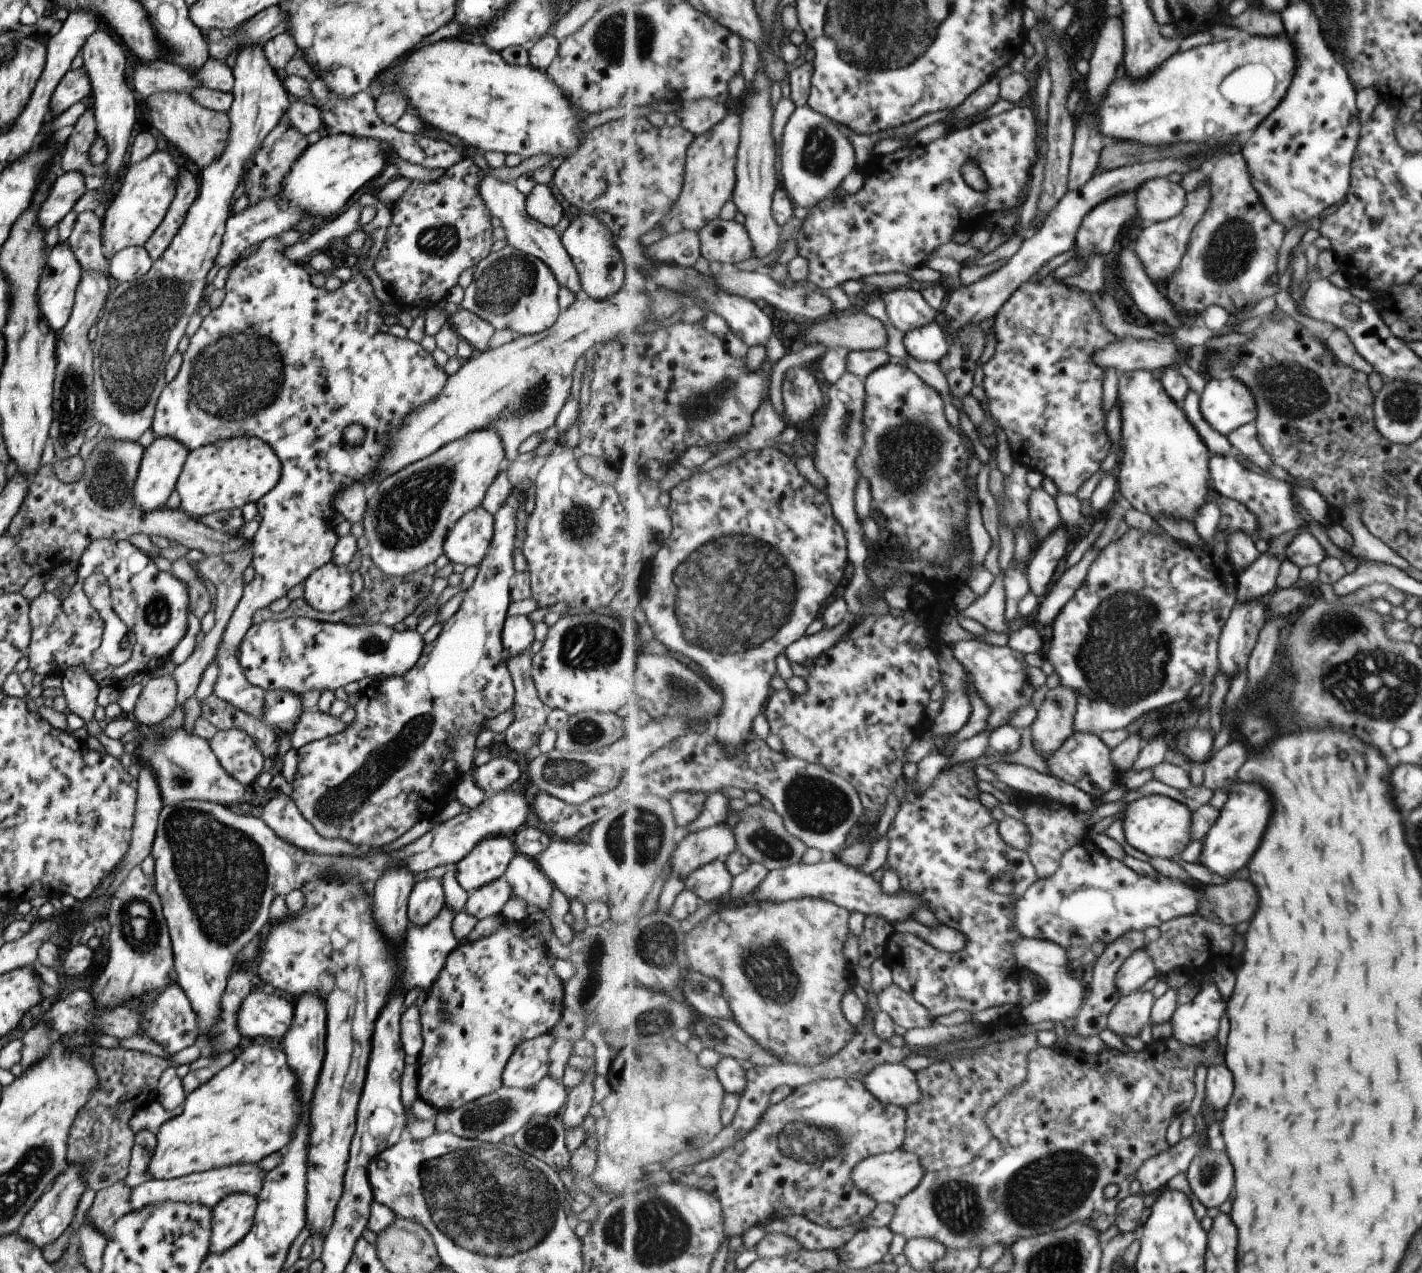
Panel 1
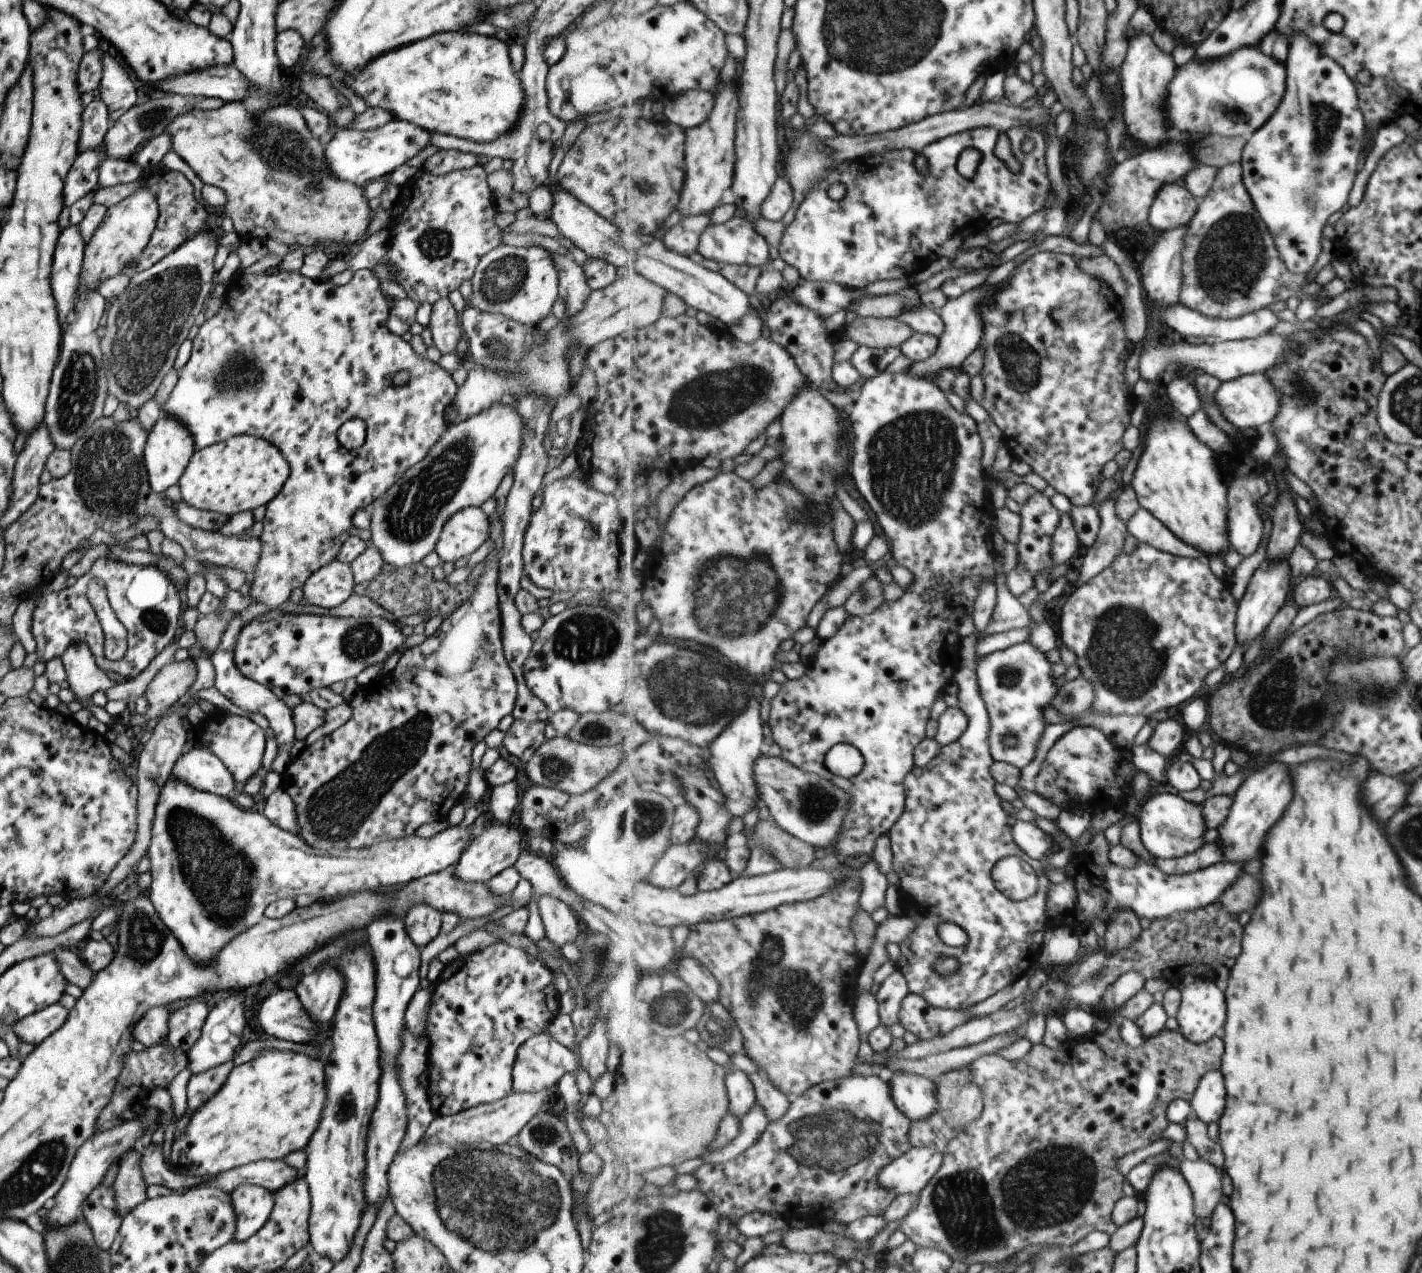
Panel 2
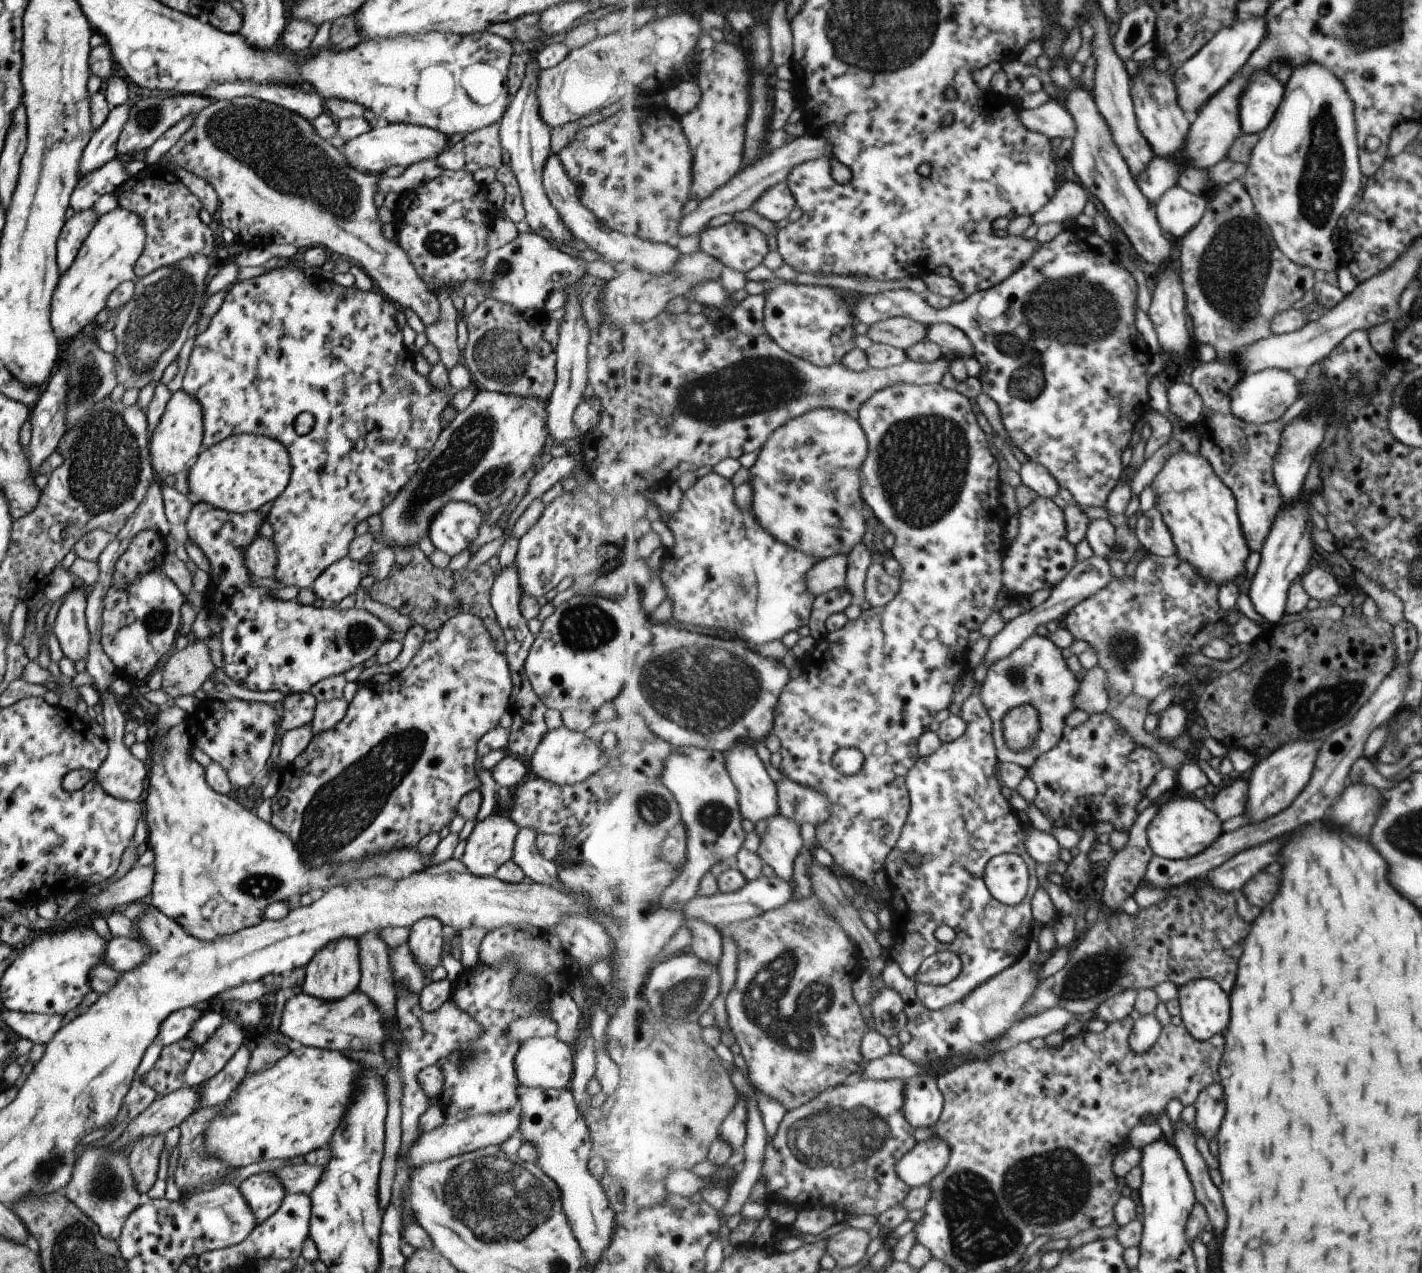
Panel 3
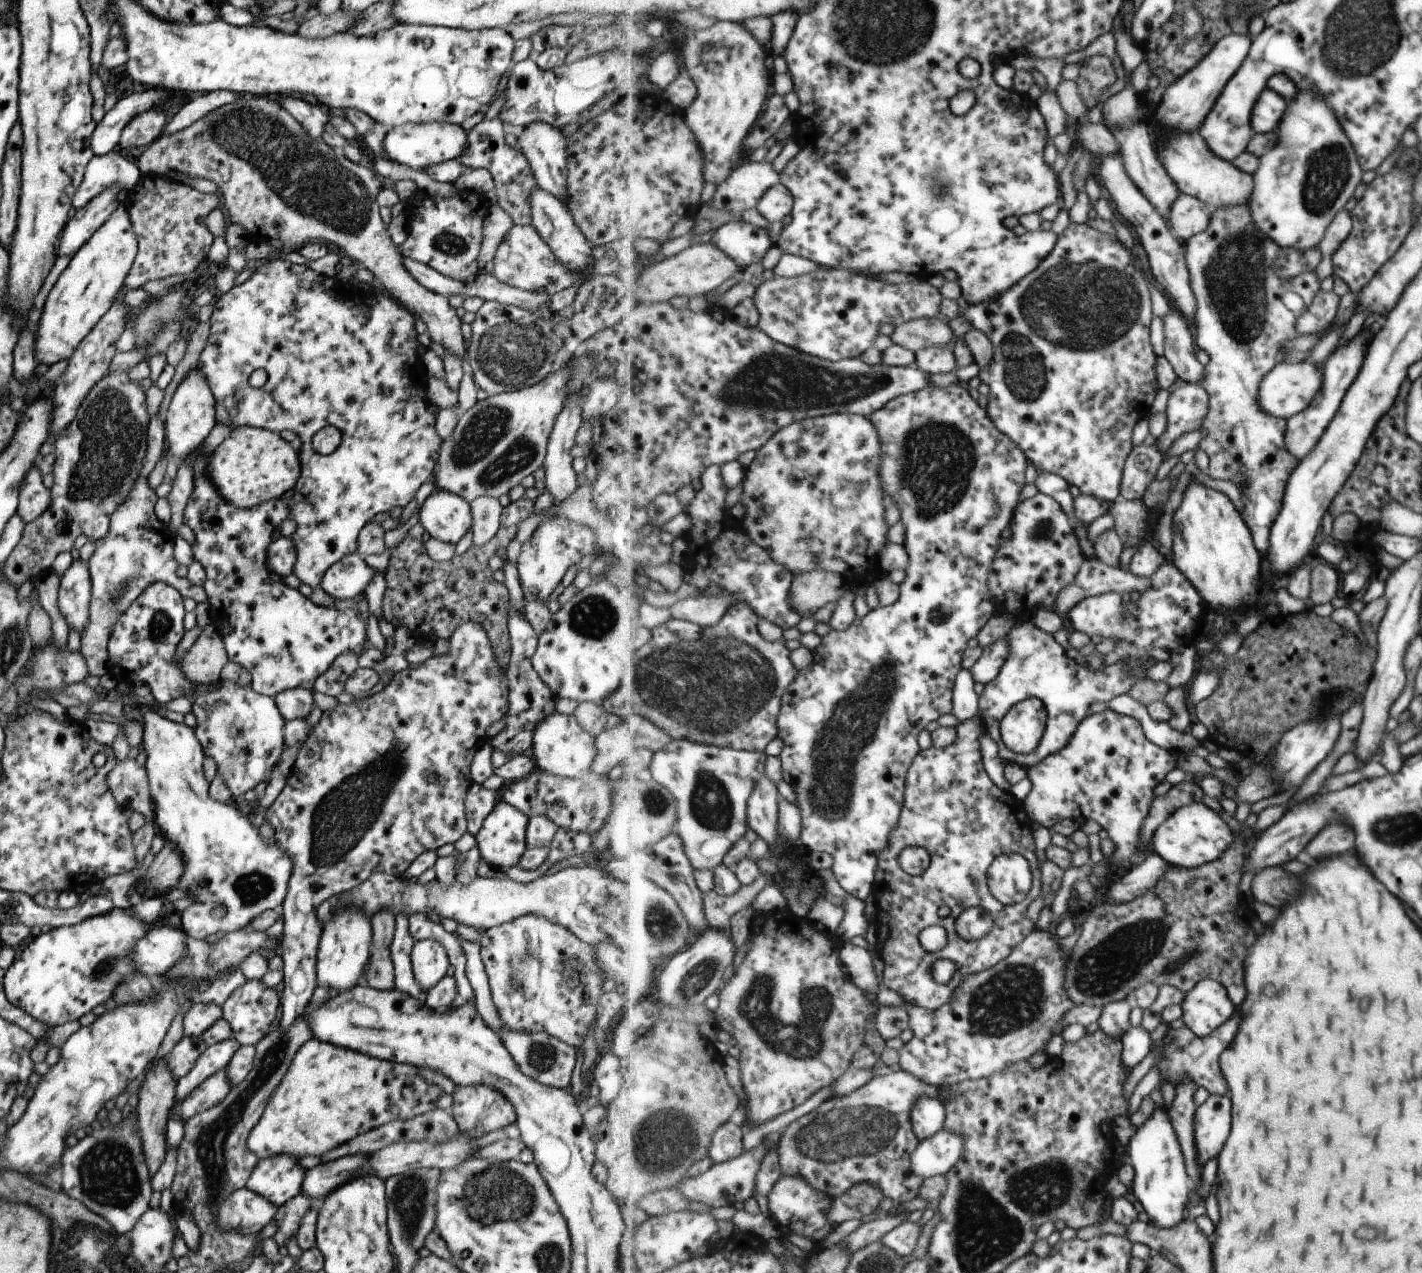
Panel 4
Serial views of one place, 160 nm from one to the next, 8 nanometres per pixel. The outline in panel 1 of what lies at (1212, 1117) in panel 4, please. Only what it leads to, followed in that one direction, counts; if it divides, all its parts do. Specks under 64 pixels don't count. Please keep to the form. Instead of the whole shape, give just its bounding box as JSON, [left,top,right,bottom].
[1204,1064,1235,1111]

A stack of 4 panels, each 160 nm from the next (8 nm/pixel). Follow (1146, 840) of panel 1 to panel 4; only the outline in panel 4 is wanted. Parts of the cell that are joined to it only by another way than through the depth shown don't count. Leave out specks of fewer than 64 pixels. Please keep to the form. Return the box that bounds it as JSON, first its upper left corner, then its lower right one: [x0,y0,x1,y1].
[1152,803,1235,869]

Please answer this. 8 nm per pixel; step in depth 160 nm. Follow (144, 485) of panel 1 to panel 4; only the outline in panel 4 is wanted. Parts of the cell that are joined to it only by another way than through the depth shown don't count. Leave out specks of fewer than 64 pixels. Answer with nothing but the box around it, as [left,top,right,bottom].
[164,370,214,464]

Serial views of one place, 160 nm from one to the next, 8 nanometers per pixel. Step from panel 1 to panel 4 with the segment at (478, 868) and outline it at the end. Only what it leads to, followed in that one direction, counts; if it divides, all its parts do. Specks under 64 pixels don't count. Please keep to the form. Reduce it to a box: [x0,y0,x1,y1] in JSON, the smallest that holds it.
[473,802,528,871]

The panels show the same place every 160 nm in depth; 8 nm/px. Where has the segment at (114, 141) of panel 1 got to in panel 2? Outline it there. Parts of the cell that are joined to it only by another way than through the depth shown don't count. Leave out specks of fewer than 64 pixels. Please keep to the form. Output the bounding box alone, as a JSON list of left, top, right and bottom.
[96,44,135,123]

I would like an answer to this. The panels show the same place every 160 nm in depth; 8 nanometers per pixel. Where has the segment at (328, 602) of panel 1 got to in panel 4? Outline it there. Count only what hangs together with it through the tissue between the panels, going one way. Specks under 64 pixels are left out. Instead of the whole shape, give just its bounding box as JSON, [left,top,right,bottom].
[319,553,374,599]

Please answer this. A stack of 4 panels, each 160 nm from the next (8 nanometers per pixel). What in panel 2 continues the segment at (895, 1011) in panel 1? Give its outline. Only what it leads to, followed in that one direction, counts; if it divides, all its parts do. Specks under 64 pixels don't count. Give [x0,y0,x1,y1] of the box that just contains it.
[900,993,971,1041]

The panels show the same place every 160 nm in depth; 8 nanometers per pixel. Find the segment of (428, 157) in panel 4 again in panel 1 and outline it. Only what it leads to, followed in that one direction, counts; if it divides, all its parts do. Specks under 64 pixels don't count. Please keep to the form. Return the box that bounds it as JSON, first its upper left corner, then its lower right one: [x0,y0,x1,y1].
[214,133,391,268]

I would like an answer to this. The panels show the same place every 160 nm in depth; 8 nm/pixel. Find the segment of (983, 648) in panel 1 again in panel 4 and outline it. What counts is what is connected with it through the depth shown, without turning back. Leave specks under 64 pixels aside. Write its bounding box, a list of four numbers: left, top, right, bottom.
[980,622,1138,769]

